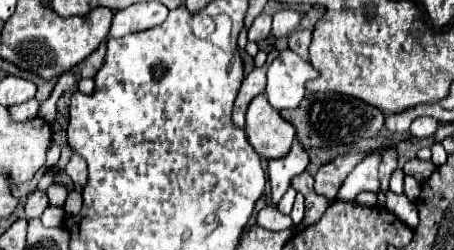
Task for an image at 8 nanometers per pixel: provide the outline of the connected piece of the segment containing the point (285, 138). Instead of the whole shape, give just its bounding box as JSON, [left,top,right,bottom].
[245,94,295,160]

